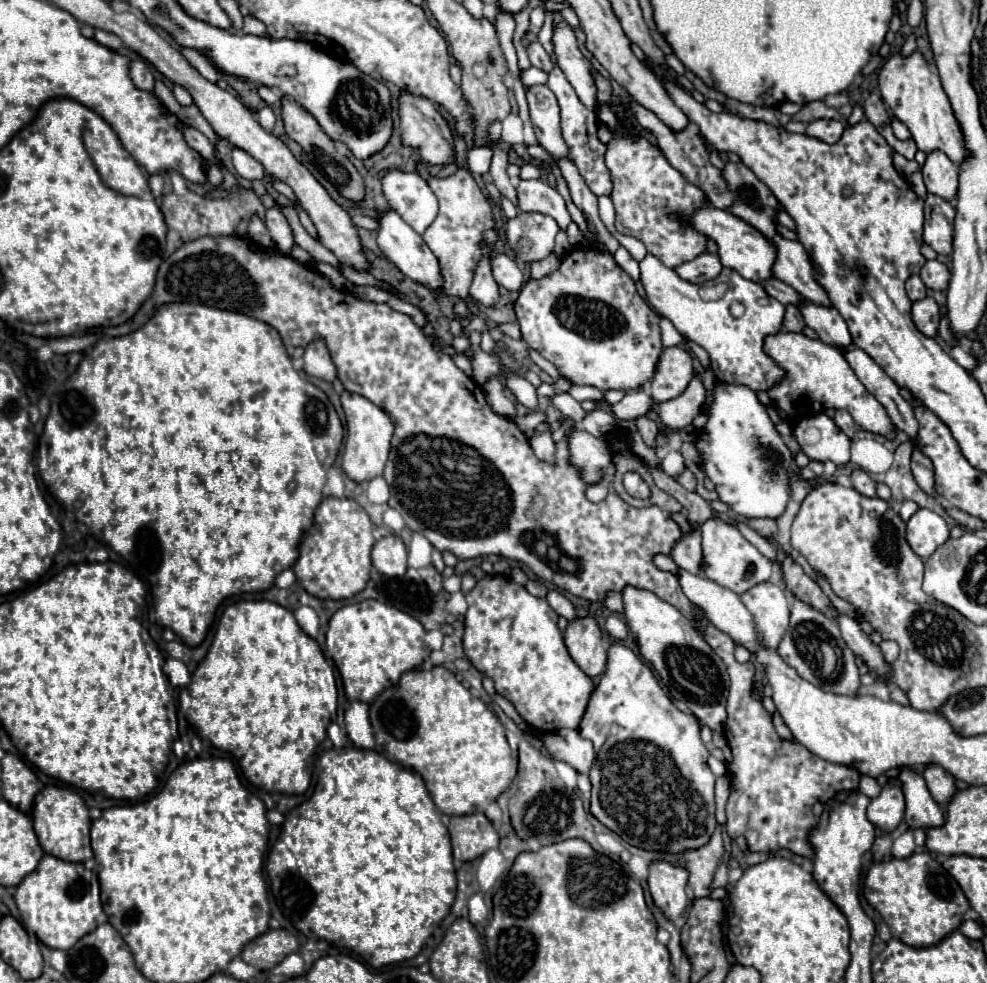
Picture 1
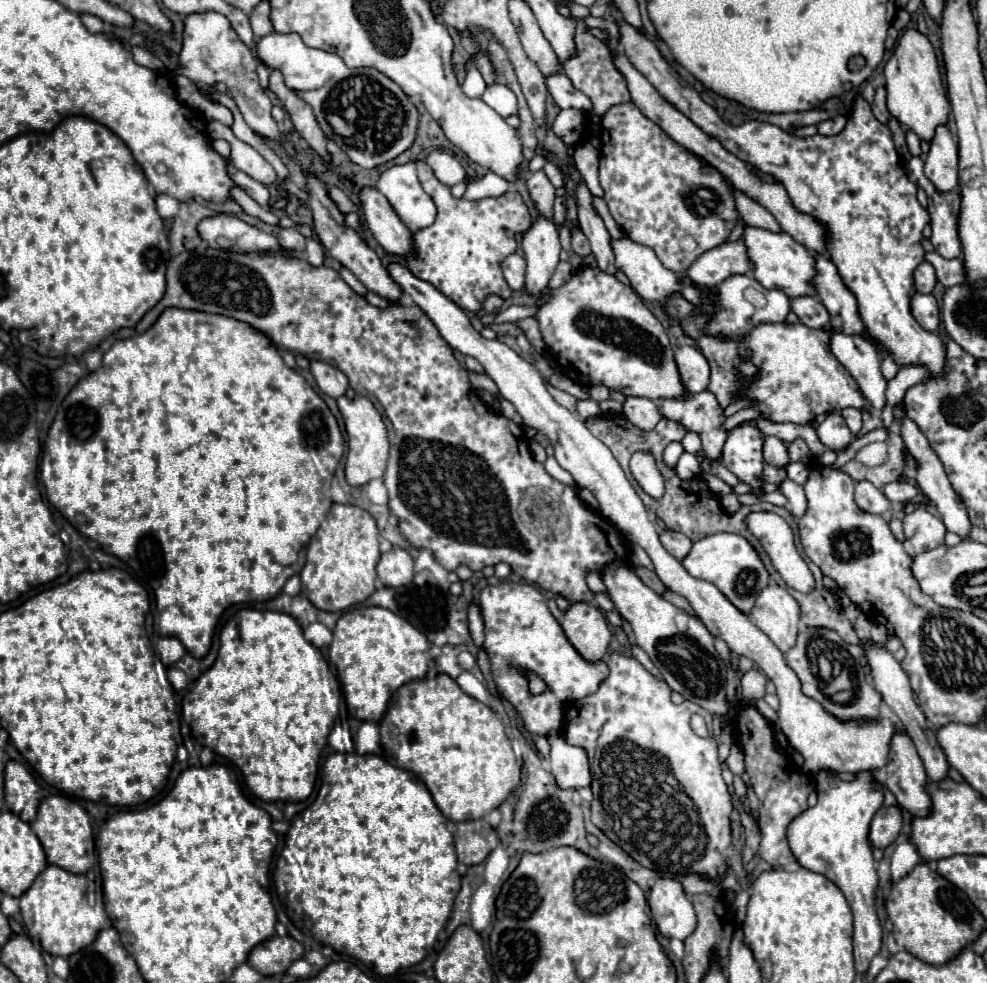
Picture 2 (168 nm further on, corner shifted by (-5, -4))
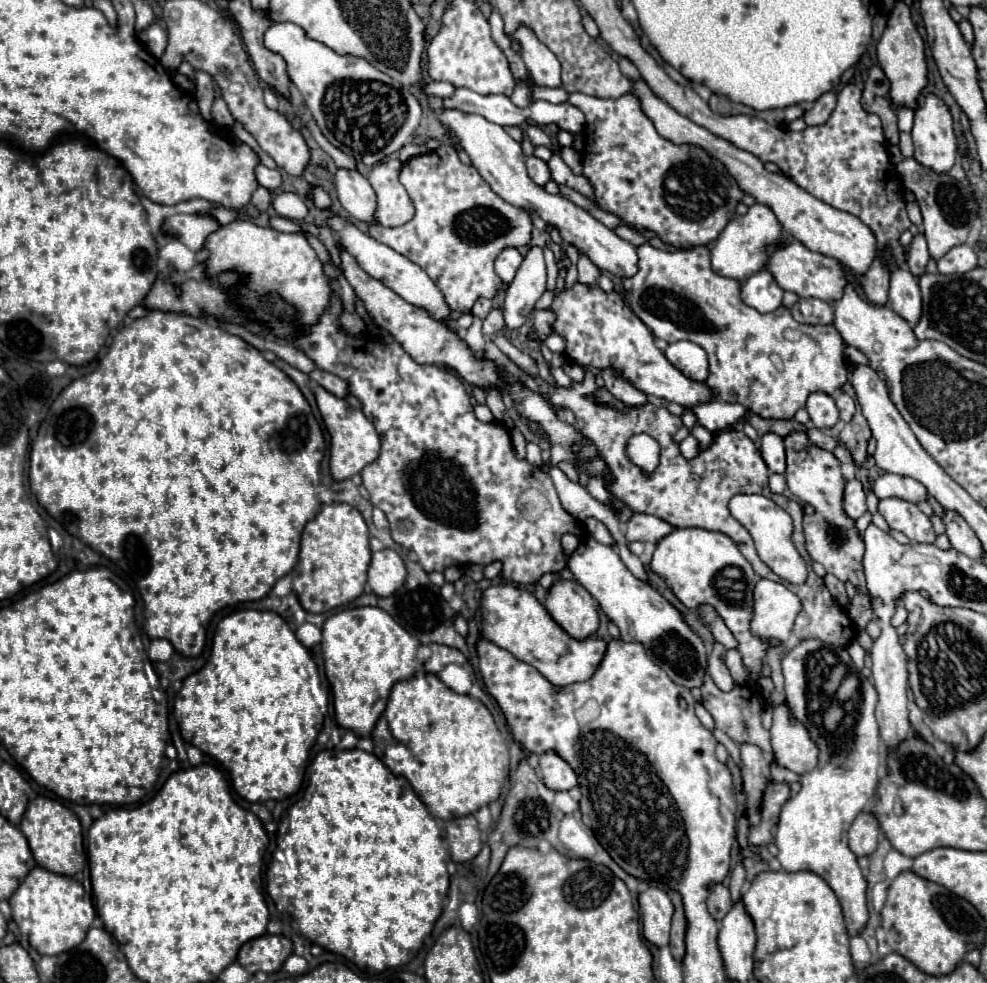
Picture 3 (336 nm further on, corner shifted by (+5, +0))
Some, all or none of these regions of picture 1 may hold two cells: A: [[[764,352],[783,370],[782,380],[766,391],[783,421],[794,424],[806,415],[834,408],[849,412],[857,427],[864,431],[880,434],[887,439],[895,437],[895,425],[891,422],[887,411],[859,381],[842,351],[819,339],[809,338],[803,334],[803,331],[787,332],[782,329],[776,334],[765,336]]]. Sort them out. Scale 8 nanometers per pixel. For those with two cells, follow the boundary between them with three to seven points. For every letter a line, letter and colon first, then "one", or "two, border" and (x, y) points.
A: one

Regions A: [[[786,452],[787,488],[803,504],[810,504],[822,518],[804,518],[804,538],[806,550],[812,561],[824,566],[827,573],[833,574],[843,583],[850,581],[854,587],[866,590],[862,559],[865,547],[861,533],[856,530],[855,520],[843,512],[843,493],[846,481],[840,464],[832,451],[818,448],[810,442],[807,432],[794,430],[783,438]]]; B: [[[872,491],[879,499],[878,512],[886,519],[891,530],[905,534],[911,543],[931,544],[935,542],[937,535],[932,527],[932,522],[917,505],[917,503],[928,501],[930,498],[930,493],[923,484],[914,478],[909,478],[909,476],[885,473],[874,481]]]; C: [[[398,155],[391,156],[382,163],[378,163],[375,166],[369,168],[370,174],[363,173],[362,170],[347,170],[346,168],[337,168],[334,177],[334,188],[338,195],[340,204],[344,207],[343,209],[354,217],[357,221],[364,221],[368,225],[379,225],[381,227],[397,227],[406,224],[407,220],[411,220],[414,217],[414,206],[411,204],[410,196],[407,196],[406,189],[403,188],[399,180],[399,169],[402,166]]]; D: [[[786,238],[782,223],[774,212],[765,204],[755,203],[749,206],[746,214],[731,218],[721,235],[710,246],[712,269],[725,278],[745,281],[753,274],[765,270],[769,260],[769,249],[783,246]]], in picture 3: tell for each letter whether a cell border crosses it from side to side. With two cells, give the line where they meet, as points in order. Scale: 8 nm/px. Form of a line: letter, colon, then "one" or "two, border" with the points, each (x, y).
A: one
B: two, border (879, 499), (883, 497), (899, 497), (916, 504)
C: two, border (366, 174), (366, 179), (375, 193), (375, 208), (373, 211), (375, 224)
D: one

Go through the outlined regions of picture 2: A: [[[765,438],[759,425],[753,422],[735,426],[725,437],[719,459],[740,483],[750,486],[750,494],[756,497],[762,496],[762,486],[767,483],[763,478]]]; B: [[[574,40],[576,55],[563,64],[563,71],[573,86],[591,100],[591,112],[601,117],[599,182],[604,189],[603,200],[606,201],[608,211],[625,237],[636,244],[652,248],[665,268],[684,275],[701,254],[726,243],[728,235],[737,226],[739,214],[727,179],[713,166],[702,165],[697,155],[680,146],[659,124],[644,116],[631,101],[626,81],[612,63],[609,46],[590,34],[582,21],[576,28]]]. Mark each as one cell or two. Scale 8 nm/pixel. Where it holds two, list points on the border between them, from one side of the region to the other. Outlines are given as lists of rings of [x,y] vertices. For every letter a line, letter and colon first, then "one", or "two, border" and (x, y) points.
A: one
B: two, border (630, 101), (623, 101), (612, 105), (600, 116)

